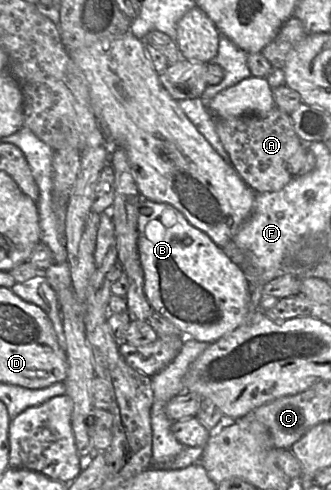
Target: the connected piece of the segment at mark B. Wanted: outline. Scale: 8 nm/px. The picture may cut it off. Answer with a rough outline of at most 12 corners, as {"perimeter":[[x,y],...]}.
{"perimeter":[[143,199],[152,309],[209,344],[246,322],[240,266],[168,203]]}

